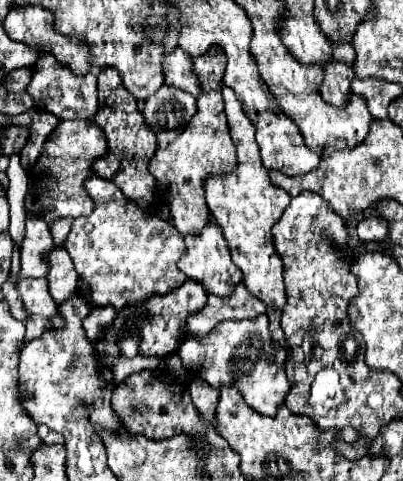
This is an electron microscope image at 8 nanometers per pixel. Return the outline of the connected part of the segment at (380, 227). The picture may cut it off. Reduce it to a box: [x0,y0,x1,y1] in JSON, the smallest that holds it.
[355,215,387,241]

